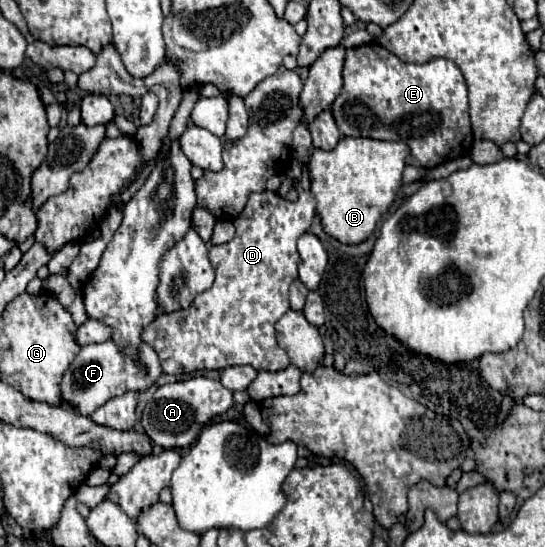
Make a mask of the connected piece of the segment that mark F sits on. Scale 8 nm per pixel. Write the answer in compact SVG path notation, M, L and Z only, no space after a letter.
M113 339L105 343L95 343L95 345L85 345L81 347L81 353L73 359L69 365L67 373L63 375L61 391L63 391L63 401L77 405L77 413L89 417L97 407L105 405L105 401L119 397L121 393L127 391L147 391L157 383L157 379L163 375L159 357L151 345L141 345L141 357L125 357L117 345L113 345Z

